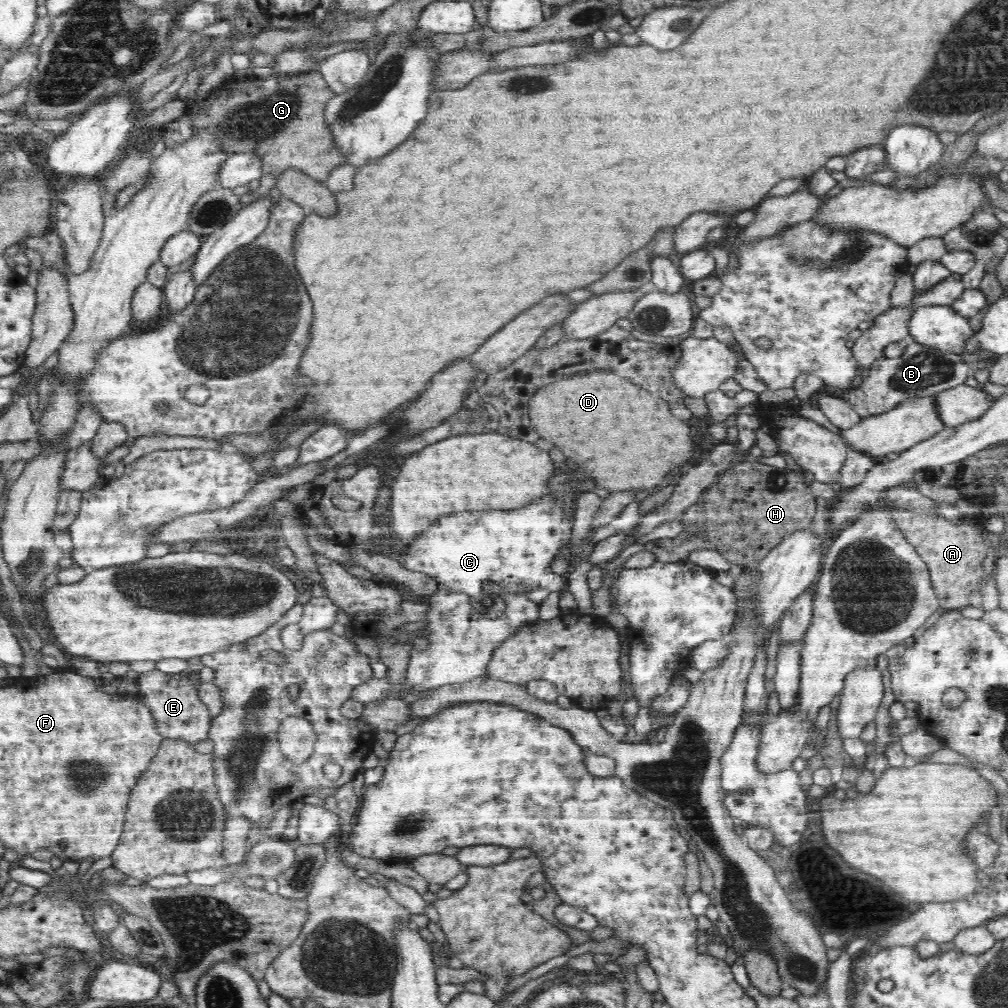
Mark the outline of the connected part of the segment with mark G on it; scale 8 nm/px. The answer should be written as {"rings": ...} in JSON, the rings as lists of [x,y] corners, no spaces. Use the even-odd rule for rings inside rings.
{"rings":[[[319,71],[311,73],[303,73],[298,76],[281,76],[278,74],[268,76],[268,78],[258,78],[255,75],[252,75],[245,81],[242,81],[238,84],[230,82],[226,83],[223,81],[216,88],[212,89],[209,93],[210,96],[207,99],[197,103],[190,104],[184,115],[188,115],[189,118],[193,118],[193,133],[200,134],[200,132],[211,132],[214,134],[216,143],[220,143],[220,151],[230,151],[231,154],[246,154],[248,152],[251,155],[258,156],[261,162],[263,163],[263,175],[271,175],[275,180],[278,175],[282,172],[286,172],[288,168],[296,168],[301,172],[304,172],[306,175],[312,177],[316,181],[325,182],[326,177],[338,166],[344,165],[347,163],[347,158],[343,156],[343,152],[338,149],[336,145],[336,140],[334,134],[332,133],[331,127],[328,125],[325,111],[327,105],[331,98],[334,98],[336,95],[328,86],[328,83],[323,79],[322,74]]]}

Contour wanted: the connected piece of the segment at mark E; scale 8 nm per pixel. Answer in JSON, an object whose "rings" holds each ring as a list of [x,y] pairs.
{"rings":[[[153,669],[140,674],[136,682],[139,687],[138,698],[142,699],[152,712],[158,732],[165,739],[185,740],[192,745],[208,739],[213,718],[198,697],[198,682],[195,676],[188,676],[186,671],[179,674],[166,674]]]}

